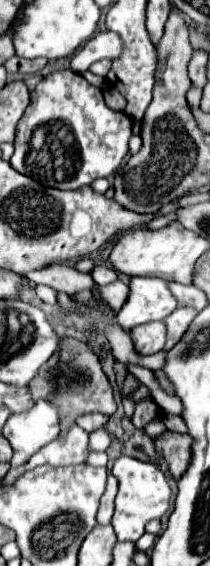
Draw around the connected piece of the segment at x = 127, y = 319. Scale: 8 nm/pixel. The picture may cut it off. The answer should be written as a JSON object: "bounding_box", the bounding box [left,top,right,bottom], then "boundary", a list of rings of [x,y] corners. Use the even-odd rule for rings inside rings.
{"bounding_box":[118,277,176,331],"boundary":[[[132,277],[130,295],[124,307],[118,311],[118,325],[128,331],[136,325],[150,321],[164,321],[176,307],[176,299],[168,291],[168,285],[162,279],[152,277]]]}

